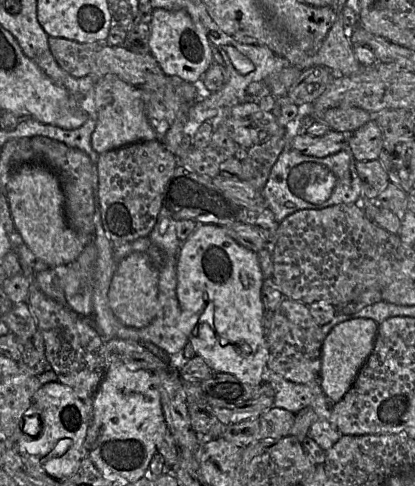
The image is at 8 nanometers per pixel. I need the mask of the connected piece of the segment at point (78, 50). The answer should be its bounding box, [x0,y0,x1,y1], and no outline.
[48,37,103,78]

